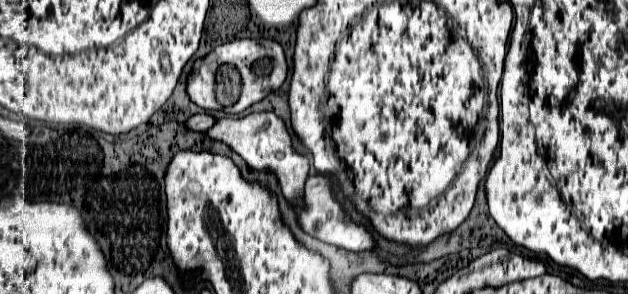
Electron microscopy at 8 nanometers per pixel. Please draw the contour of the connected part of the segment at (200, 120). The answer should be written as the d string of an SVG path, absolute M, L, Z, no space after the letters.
M195 114L193 118L187 120L187 128L195 130L195 132L207 132L215 122L217 122L215 116L209 116L209 114Z

